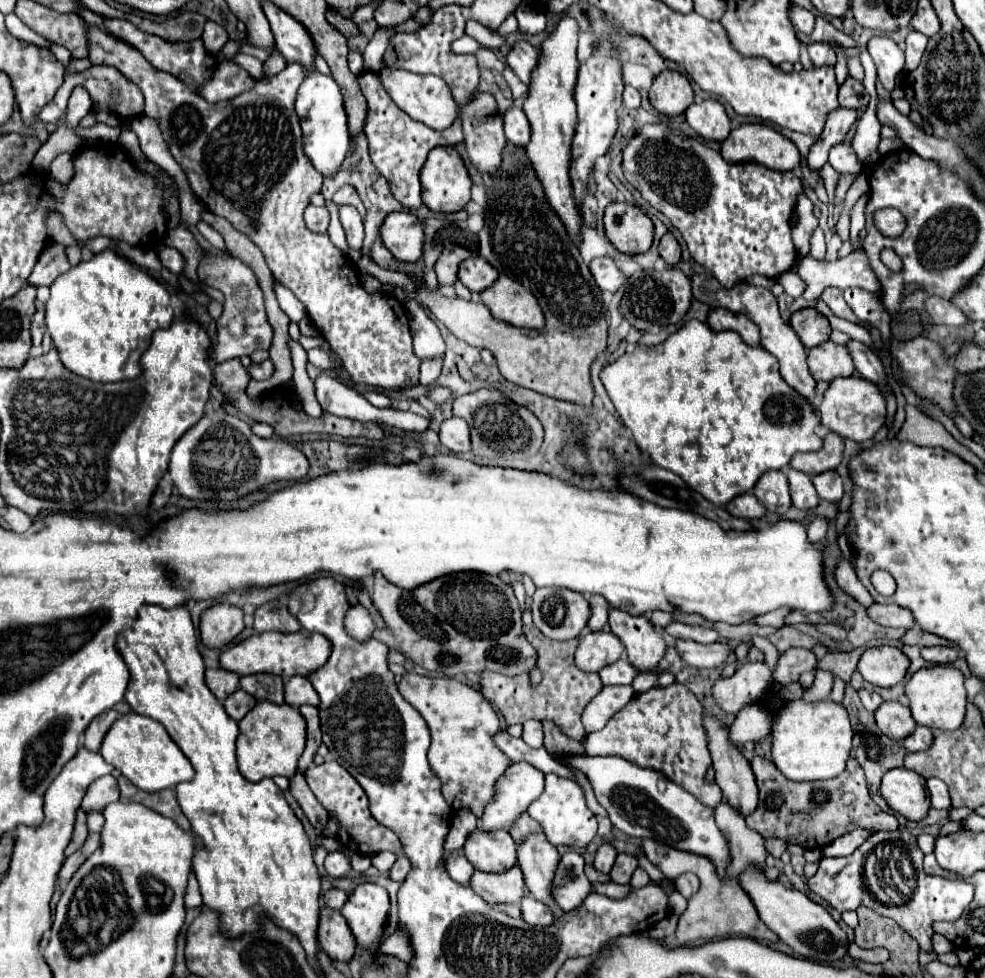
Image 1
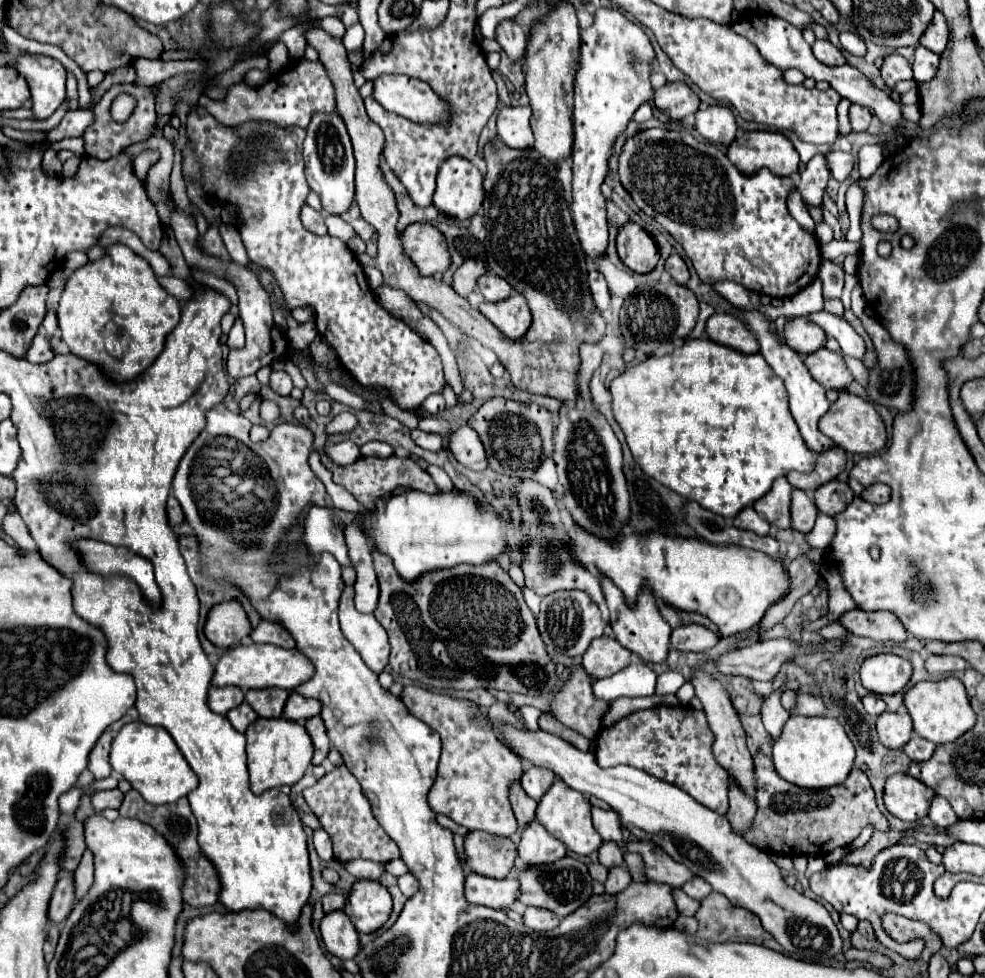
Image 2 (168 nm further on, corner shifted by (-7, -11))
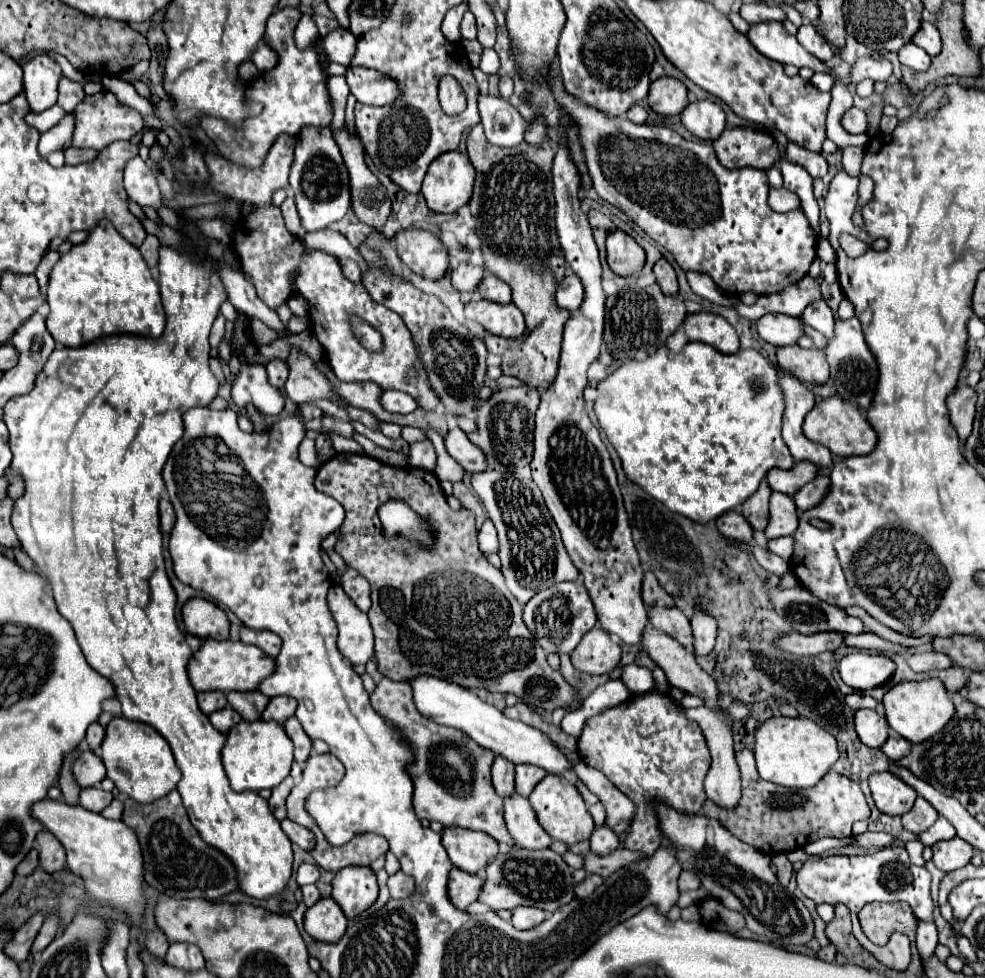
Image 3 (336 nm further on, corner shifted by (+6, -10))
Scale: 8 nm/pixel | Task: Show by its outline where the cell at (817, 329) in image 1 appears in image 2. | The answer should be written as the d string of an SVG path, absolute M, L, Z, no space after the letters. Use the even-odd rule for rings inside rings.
M805 316L791 318L785 324L783 334L785 334L785 344L789 344L789 348L793 348L799 354L811 354L823 348L827 340L825 332L821 332L821 328L817 328L817 324L813 324Z

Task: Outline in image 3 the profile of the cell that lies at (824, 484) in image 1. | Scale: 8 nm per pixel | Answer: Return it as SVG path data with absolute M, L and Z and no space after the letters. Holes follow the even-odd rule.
M818 475L812 483L804 485L796 495L794 495L794 501L796 501L796 507L798 511L808 511L816 505L820 505L820 501L826 497L826 493L830 491L830 477L824 477L824 475Z

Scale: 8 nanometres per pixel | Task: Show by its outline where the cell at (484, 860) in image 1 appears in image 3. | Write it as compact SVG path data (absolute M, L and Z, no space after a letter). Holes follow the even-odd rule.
M446 827L442 833L442 845L446 847L452 865L468 873L478 873L498 853L498 843L490 835L460 827Z

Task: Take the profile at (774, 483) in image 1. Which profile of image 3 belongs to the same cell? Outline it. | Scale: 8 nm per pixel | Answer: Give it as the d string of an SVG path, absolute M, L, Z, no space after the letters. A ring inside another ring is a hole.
M764 479L758 487L758 491L746 499L746 503L742 505L742 515L748 519L748 523L756 529L756 531L764 531L768 525L768 501L770 501L772 489L768 485L768 481Z

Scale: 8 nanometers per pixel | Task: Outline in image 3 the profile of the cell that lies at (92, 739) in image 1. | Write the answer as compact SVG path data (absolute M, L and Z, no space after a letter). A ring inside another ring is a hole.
M84 749L80 753L78 761L72 767L72 773L74 773L74 777L76 777L76 781L82 789L84 787L94 787L106 777L104 763L92 749Z

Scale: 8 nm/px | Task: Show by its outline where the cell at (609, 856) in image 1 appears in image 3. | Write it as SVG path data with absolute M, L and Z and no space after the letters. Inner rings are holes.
M606 825L596 827L594 833L592 833L592 837L590 837L590 851L596 853L596 855L608 855L614 849L618 849L618 845L620 845L618 837Z

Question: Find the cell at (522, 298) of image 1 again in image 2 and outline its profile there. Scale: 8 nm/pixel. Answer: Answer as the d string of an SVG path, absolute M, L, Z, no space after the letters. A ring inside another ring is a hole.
M513 292L503 302L483 302L479 306L479 312L511 340L521 340L531 326L531 312L527 300L519 292Z

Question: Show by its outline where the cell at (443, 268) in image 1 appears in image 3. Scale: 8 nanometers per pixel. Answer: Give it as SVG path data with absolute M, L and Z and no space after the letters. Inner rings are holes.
M458 263L452 269L450 277L456 291L474 291L484 277L484 267L476 267L472 263Z

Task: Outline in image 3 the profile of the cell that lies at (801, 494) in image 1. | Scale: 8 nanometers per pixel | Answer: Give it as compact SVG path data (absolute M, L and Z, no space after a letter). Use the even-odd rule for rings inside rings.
M772 493L770 497L770 523L766 527L766 537L776 539L792 535L798 527L798 509L792 497L784 493Z

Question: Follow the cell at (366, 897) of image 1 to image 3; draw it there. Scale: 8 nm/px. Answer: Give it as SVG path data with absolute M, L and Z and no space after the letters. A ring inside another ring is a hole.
M344 867L332 881L332 899L348 919L358 917L374 905L378 897L376 875L368 867Z

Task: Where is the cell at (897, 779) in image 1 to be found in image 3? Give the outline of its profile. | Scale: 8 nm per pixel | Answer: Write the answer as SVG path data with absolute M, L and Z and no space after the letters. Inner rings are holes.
M876 773L870 779L870 789L876 807L886 815L902 817L908 813L916 801L916 791L904 783L898 775L892 773Z

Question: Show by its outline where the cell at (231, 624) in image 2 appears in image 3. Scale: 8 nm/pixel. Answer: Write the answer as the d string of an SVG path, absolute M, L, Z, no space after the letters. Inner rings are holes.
M190 599L182 607L182 619L186 631L200 639L228 639L228 617L226 613L216 607L212 601L206 599Z

